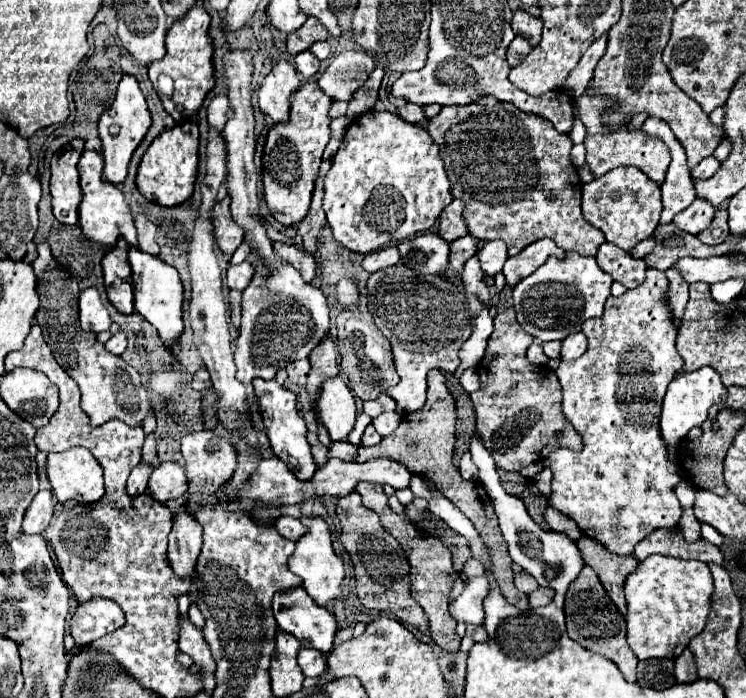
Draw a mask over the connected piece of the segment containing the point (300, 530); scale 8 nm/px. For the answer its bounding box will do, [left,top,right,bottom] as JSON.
[275,517,305,541]

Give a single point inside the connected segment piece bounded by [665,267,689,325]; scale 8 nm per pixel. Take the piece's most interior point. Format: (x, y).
(678, 289)

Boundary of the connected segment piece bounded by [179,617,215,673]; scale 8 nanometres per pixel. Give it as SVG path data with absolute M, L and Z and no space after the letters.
M179 617L179 649L191 655L195 665L203 667L203 673L215 671L215 661L211 657L209 645L203 633L189 621L189 617Z

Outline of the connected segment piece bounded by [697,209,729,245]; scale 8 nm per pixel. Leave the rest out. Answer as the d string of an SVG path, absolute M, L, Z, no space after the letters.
M717 209L713 223L697 235L705 245L721 245L729 237L729 227L727 227L727 209Z

